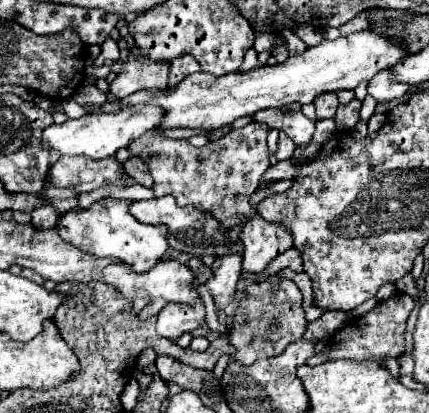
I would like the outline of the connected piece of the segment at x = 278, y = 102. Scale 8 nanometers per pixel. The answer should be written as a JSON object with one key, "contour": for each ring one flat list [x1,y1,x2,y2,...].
{"contour":[[364,30,364,32,354,32,350,36,340,36,338,40,322,40,322,44,314,46,314,48,306,48,302,54,298,56,288,56,284,62,276,64,276,66,262,66,258,70,246,72,246,74,224,74,224,76,214,76,214,74,206,74,206,72,198,72,198,74,190,74,188,78,184,78,178,86,172,86,170,90,138,90,134,94,130,94,128,98,110,104,106,102,100,110,94,110,94,114,98,112,110,112,110,110,120,110,122,106,146,106,146,104,154,104,154,106,162,106,164,108,164,120,162,120,162,128,200,128,200,130,214,130,218,126,224,124,232,124,236,118,240,116,252,116,258,110,264,108,282,108,294,102,300,104,310,104,314,102,314,98,318,94,324,92,336,92,336,90,354,90,358,84,362,82,370,82,370,78,374,78,380,70,386,70,390,66,394,66,396,62,400,62,406,56,406,44,404,42,394,42,378,32,372,30]]}

